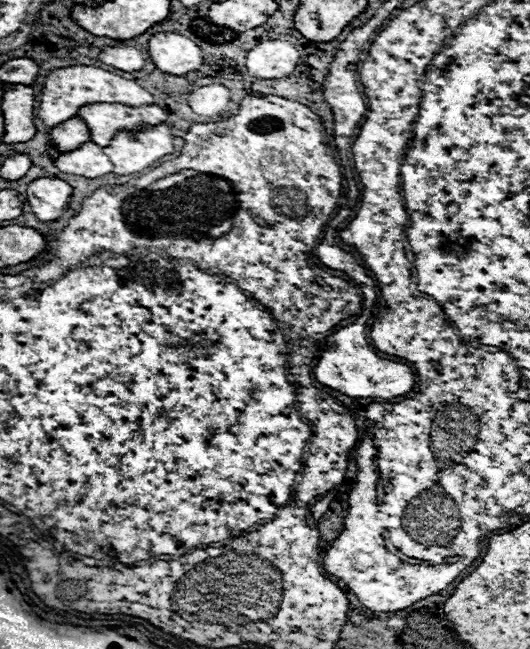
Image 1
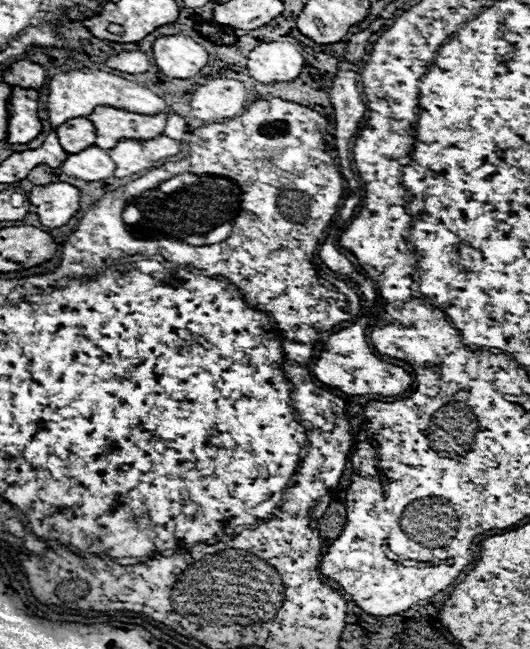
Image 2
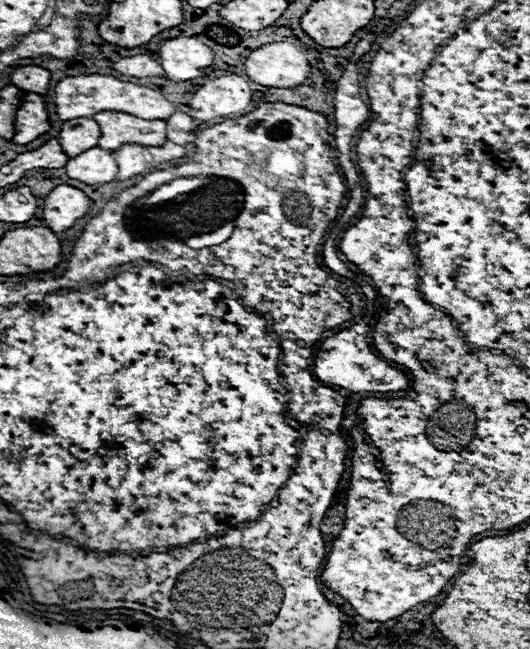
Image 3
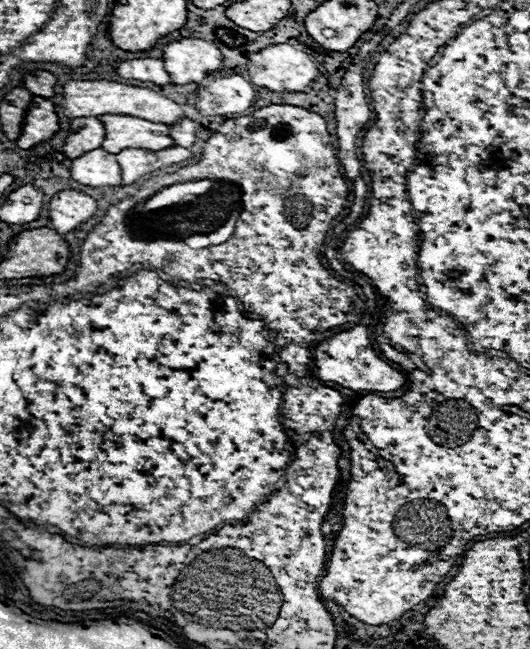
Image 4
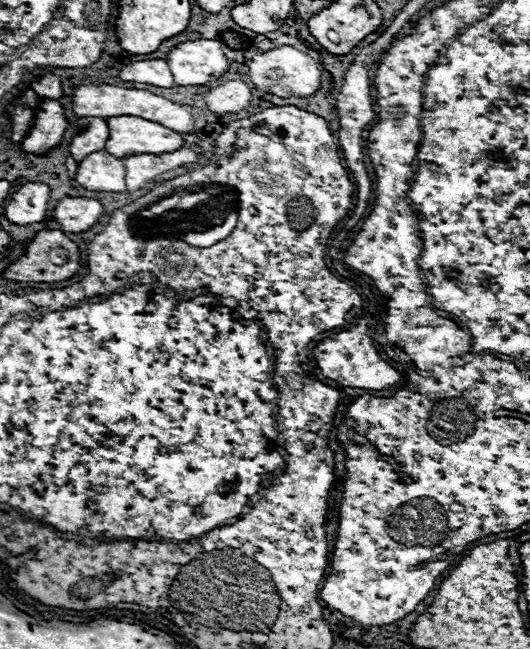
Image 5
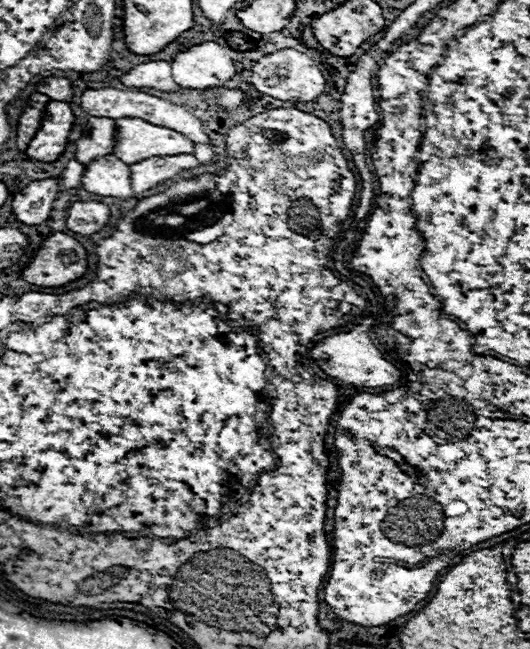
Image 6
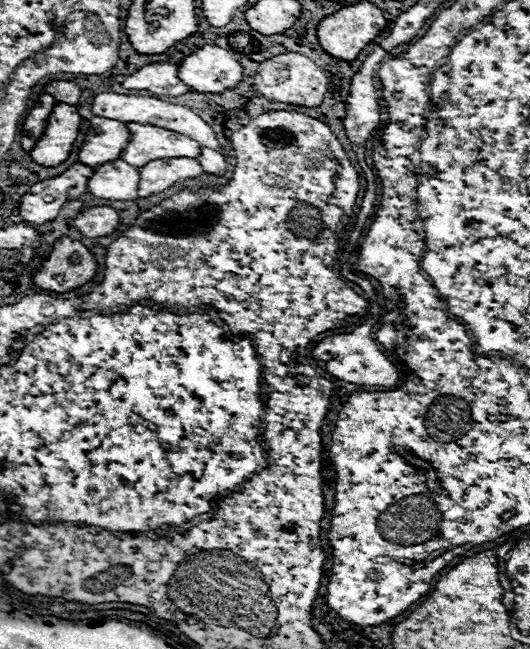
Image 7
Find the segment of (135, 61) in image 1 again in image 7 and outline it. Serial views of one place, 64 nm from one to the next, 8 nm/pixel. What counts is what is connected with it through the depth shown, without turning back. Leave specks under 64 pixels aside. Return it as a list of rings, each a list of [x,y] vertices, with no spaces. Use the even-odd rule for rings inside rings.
[[[148,64],[122,82],[128,90],[150,90],[164,96],[182,96],[192,92],[180,78],[174,64]]]

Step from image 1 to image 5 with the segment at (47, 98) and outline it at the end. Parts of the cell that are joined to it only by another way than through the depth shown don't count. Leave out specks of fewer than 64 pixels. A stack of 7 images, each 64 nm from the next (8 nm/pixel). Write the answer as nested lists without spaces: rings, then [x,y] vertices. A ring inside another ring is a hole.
[[[94,84],[76,86],[74,88],[72,106],[74,106],[74,114],[78,114],[78,116],[98,116],[98,118],[140,116],[144,120],[168,126],[170,130],[176,130],[180,134],[194,134],[196,132],[196,124],[194,124],[192,116],[180,104],[174,104],[172,100],[156,96],[156,94],[148,92],[148,90],[120,88],[120,86],[110,86],[110,84],[102,84],[102,86],[94,86]]]

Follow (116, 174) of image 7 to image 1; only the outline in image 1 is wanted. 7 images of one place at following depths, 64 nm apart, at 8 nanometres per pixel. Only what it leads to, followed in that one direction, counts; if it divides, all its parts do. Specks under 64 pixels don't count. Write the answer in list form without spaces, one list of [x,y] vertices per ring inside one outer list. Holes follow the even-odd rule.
[[[90,142],[88,146],[82,146],[80,150],[64,152],[58,158],[56,168],[60,172],[72,174],[72,176],[100,178],[100,176],[110,174],[114,170],[114,164],[110,162],[110,158],[104,154],[104,150],[100,146]]]

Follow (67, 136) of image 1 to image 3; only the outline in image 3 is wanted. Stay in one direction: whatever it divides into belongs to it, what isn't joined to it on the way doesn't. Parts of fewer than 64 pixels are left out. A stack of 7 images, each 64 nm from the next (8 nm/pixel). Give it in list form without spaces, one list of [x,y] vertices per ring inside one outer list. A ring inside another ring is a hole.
[[[76,118],[72,122],[62,124],[60,144],[68,158],[74,158],[94,146],[100,140],[100,126],[94,118]]]

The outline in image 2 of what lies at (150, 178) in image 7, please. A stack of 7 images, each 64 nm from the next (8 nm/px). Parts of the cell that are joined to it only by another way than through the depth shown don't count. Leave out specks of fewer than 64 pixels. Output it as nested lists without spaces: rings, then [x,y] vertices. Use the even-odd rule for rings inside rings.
[[[164,134],[152,142],[118,142],[116,148],[108,150],[108,156],[112,156],[116,162],[116,178],[126,178],[130,174],[148,170],[158,160],[176,154],[180,154],[180,146]]]

